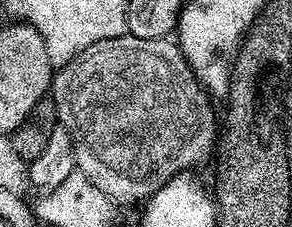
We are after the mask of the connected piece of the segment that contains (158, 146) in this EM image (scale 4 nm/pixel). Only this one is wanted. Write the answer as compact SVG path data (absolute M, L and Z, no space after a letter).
M116 37L115 39L103 39L99 43L91 43L75 59L71 59L66 65L60 66L53 74L53 88L51 99L57 108L57 120L71 135L73 150L77 160L77 169L87 177L91 184L103 193L103 195L118 206L133 205L148 201L151 194L157 189L163 188L173 177L181 173L193 171L196 165L201 165L205 160L210 160L215 149L215 140L219 133L219 121L213 118L213 105L210 94L206 92L200 81L193 76L193 70L185 61L181 53L181 47L173 39L139 39L138 37Z

